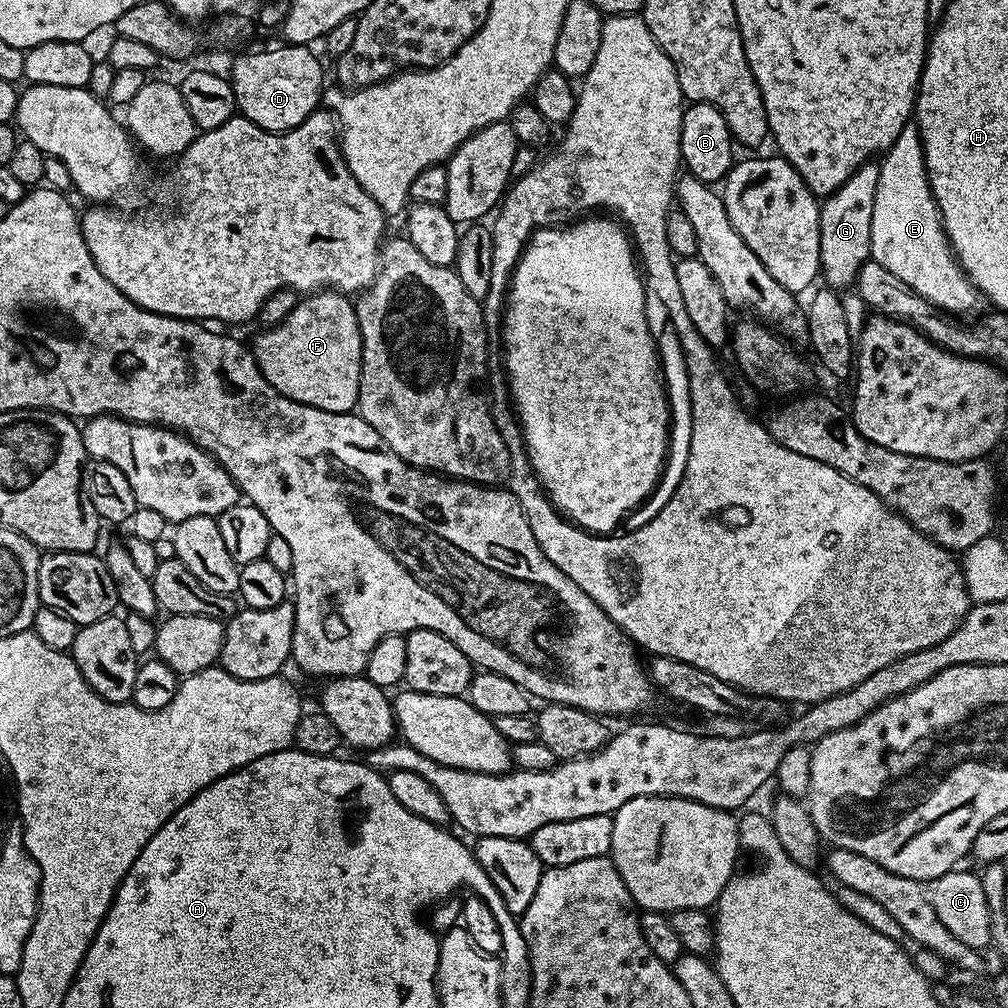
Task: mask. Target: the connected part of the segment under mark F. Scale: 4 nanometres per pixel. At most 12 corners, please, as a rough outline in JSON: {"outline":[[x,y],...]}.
{"outline":[[317,290],[254,343],[294,402],[352,412],[360,398],[353,301]]}

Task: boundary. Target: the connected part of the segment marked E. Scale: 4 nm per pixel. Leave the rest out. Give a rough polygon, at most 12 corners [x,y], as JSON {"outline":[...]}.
{"outline":[[920,131],[879,161],[871,259],[947,314],[978,293],[948,244]]}

